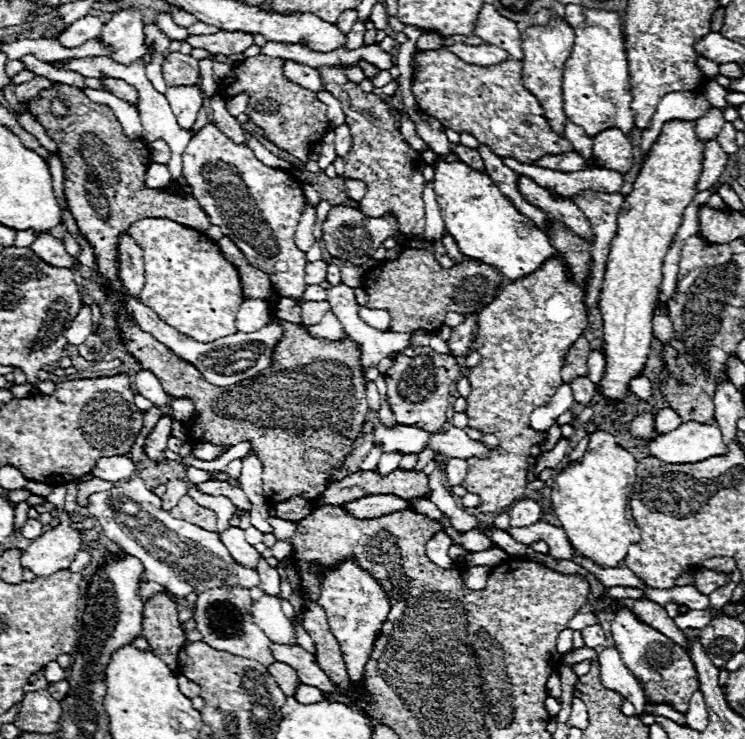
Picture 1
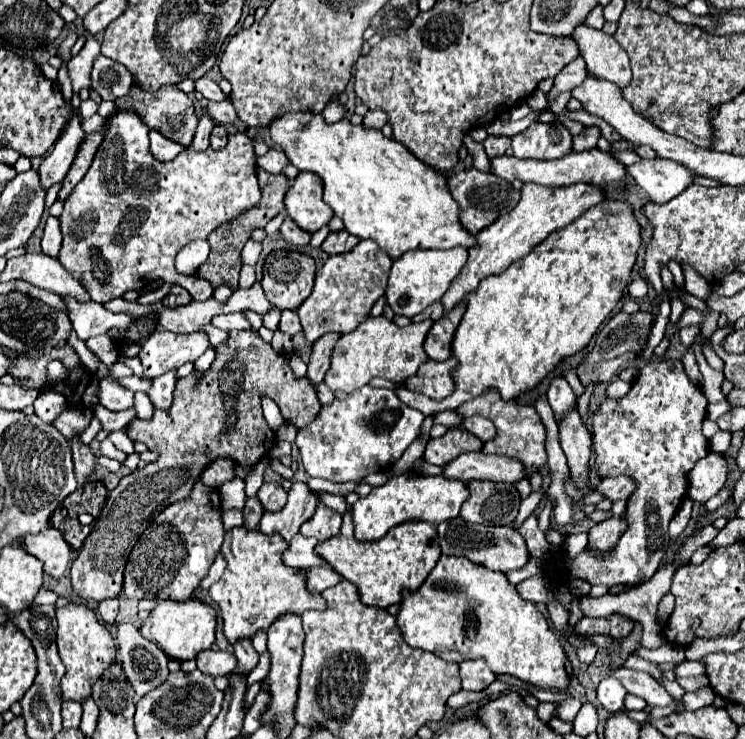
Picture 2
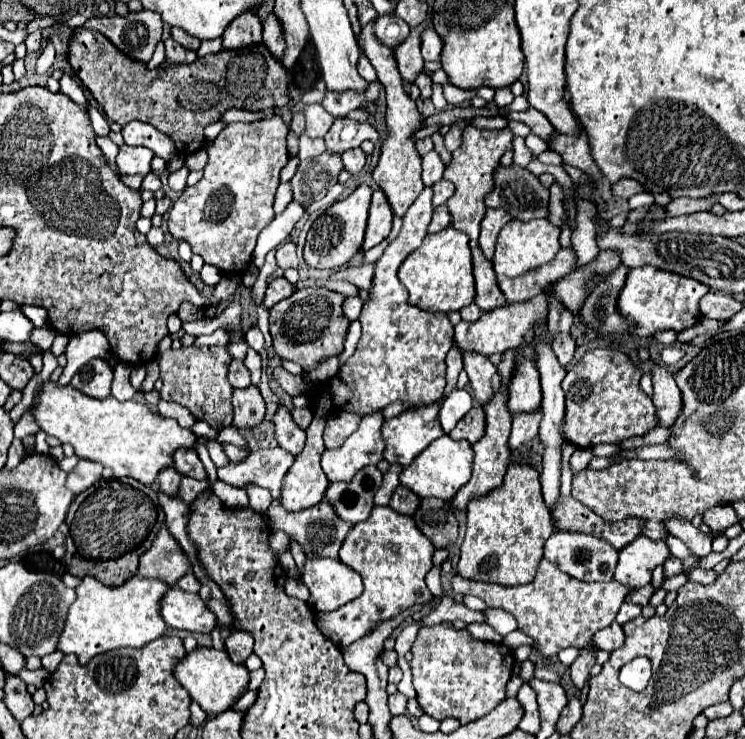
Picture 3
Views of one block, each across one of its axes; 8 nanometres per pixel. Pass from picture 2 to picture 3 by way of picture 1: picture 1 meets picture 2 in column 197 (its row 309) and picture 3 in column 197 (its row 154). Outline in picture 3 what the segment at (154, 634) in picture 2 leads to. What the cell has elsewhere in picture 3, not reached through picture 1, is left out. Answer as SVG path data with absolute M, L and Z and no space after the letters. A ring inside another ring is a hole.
M198 646L196 650L186 654L184 660L180 660L174 666L174 676L188 690L192 700L196 700L208 716L218 716L218 714L230 710L234 706L234 702L248 690L250 672L246 670L244 664L234 664L228 658L226 650Z

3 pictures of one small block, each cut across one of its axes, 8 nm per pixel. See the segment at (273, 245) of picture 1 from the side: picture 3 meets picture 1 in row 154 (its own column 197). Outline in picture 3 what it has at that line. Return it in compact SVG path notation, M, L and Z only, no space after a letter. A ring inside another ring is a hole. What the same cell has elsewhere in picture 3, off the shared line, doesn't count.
M270 116L260 122L228 124L214 142L208 146L208 164L204 166L204 176L198 184L188 186L178 200L172 202L168 212L168 232L176 240L184 240L192 246L194 254L200 254L206 264L216 266L222 274L244 274L252 264L252 252L258 234L274 220L274 194L280 182L280 170L288 162L286 150L288 126L280 116Z

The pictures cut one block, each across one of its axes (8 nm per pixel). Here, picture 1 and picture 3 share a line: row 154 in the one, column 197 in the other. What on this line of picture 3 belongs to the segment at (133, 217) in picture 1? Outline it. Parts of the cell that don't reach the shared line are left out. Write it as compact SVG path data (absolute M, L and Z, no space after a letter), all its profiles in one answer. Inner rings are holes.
M74 28L72 40L68 44L68 62L74 70L74 74L82 80L82 84L92 92L108 120L126 126L132 120L140 120L146 124L156 126L162 130L166 136L170 136L176 144L176 152L180 158L196 152L204 144L204 128L212 122L218 122L220 116L230 110L230 108L240 108L240 110L268 110L268 108L280 108L288 104L288 84L290 84L290 74L284 70L282 62L272 58L264 46L248 48L244 52L218 52L218 54L208 54L204 58L198 58L196 62L188 66L172 66L168 70L144 70L146 64L134 62L126 58L122 52L118 52L112 42L102 36L100 32L86 30L86 28Z

